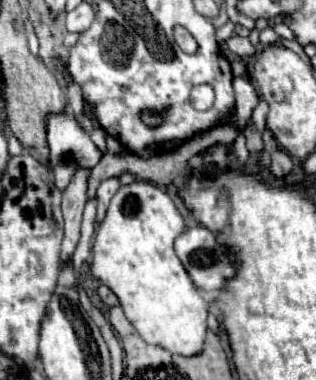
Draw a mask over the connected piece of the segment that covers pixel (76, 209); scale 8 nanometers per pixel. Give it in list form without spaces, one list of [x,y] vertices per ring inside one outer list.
[[[79,168],[77,176],[69,182],[63,192],[63,218],[65,218],[65,238],[61,248],[61,266],[71,264],[71,256],[79,242],[79,228],[83,220],[83,206],[87,202],[87,182],[89,182],[89,168]]]

